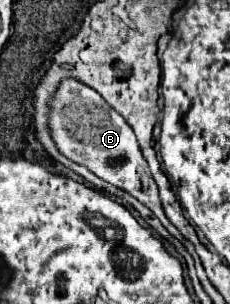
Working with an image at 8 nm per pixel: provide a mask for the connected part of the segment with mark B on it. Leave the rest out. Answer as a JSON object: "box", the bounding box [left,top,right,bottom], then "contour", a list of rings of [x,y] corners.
{"box":[50,80,194,254],"contour":[[[62,80],[62,84],[56,90],[56,96],[50,102],[50,128],[52,138],[58,146],[58,150],[70,158],[72,162],[86,166],[90,172],[94,172],[98,178],[106,180],[108,184],[126,190],[136,200],[140,200],[144,206],[152,210],[152,214],[162,222],[162,226],[178,238],[190,254],[194,254],[194,246],[180,236],[180,232],[170,224],[170,220],[164,216],[164,210],[160,206],[158,198],[158,186],[150,174],[148,162],[144,160],[136,136],[132,128],[126,124],[126,120],[90,86],[78,82],[78,80]]]}

